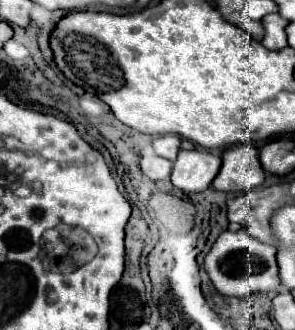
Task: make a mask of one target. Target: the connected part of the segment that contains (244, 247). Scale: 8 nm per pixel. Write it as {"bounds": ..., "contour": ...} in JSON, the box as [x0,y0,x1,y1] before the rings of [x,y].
{"bounds":[204,228,278,296],"contour":[[[240,228],[238,232],[224,232],[214,242],[210,254],[204,260],[206,272],[216,286],[216,290],[224,296],[248,296],[250,292],[268,292],[278,290],[278,266],[276,266],[276,248],[258,242],[248,234],[248,230]]]}

